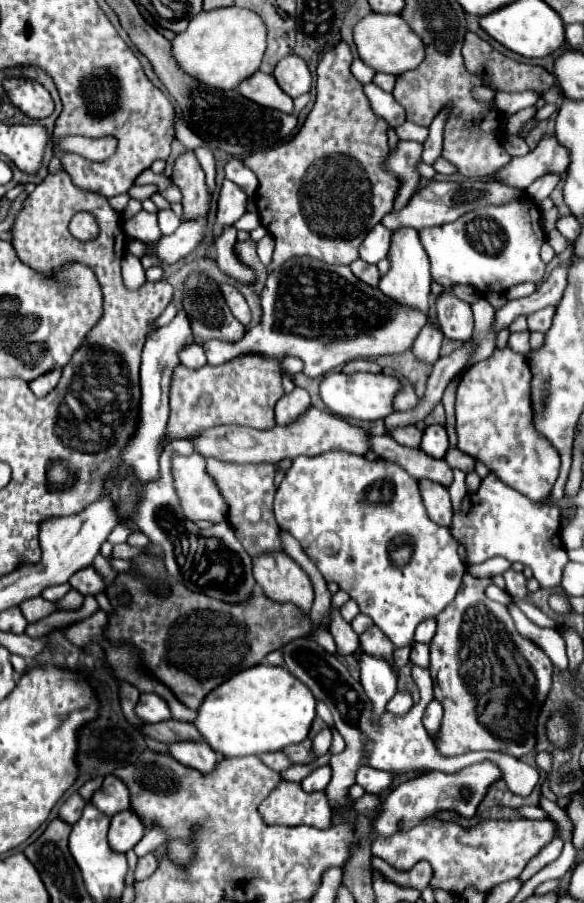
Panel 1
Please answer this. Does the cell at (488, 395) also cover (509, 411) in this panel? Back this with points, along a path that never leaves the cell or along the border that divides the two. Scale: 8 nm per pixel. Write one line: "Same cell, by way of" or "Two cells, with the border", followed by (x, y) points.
Same cell, by way of (491, 414)

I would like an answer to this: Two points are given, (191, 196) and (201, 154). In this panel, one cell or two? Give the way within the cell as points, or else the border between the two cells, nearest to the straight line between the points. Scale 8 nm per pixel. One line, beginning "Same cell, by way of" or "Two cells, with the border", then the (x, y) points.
Two cells, with the border (193, 152), (196, 156), (196, 159), (198, 160), (198, 163), (200, 164), (200, 167), (202, 168), (202, 171), (205, 173), (208, 189), (212, 193)

